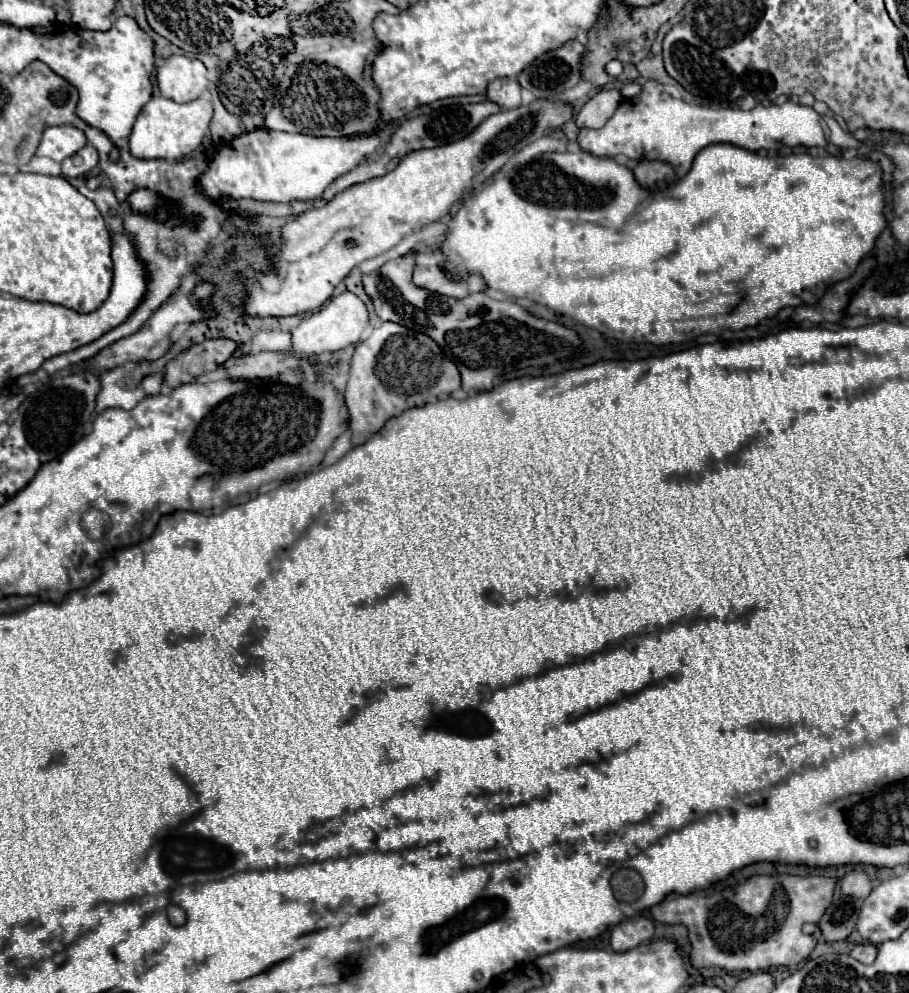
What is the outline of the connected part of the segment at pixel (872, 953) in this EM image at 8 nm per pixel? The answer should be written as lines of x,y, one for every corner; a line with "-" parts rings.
857,944
853,950
851,950
851,956
863,964
871,964
877,956
877,948
873,944

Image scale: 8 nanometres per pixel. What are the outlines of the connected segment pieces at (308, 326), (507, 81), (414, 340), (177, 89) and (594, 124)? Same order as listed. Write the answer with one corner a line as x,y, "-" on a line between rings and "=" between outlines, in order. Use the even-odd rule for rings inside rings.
343,292
339,296
333,296
325,306
321,306
319,312
305,318
295,330
293,330
293,348
297,352
303,352
307,356
325,354
325,352
337,352
341,348
347,348
351,344
357,344
369,324
367,306
351,292
=
497,78
489,84
487,98
501,108
517,108
521,104
521,86
517,78
=
383,322
375,328
363,342
357,344
351,358
351,374
345,388
345,404
349,410
349,428
353,432
353,446
367,442
389,418
429,402
429,382
431,382
431,402
439,400
443,394
451,394
461,388
461,376
457,364
445,358
443,350
421,332
411,332
409,328
=
169,56
157,68
157,88
163,98
191,102
207,88
207,68
197,58
=
599,90
577,114
579,128
601,128
617,110
623,96
619,90

